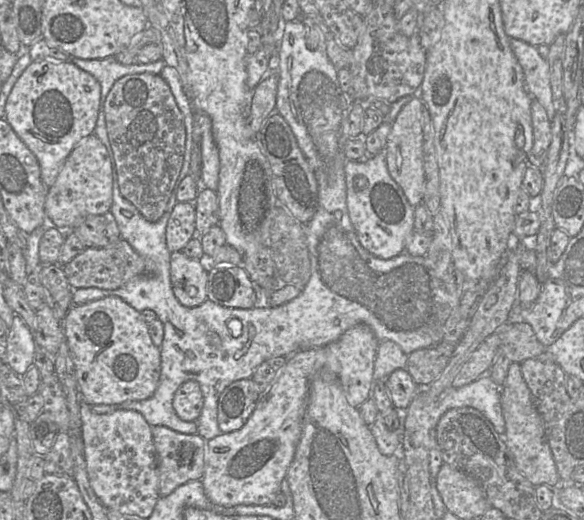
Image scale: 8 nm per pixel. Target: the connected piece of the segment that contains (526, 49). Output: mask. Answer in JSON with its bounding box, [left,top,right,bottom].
[509,38,556,121]

